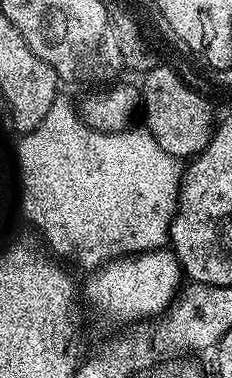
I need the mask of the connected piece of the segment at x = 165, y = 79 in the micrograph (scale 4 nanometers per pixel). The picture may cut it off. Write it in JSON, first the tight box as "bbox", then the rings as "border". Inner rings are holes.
{"bbox":[142,70,214,159],"border":[[[161,70],[148,78],[147,102],[142,106],[143,124],[148,133],[154,135],[158,147],[177,159],[191,159],[204,150],[210,143],[214,132],[212,121],[212,101],[192,96],[189,89],[184,89],[186,82],[180,85],[172,73]]]}

